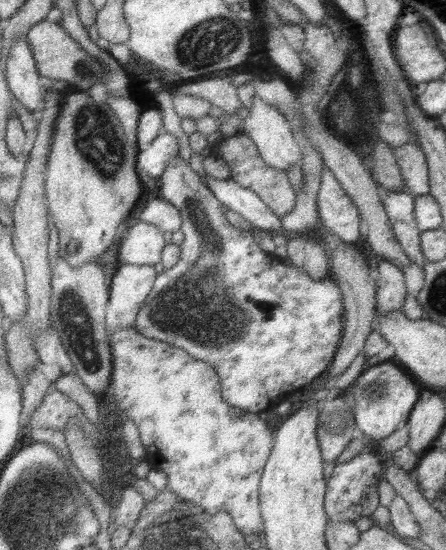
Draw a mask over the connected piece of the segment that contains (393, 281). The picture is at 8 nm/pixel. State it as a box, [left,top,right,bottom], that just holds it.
[376,261,408,313]

